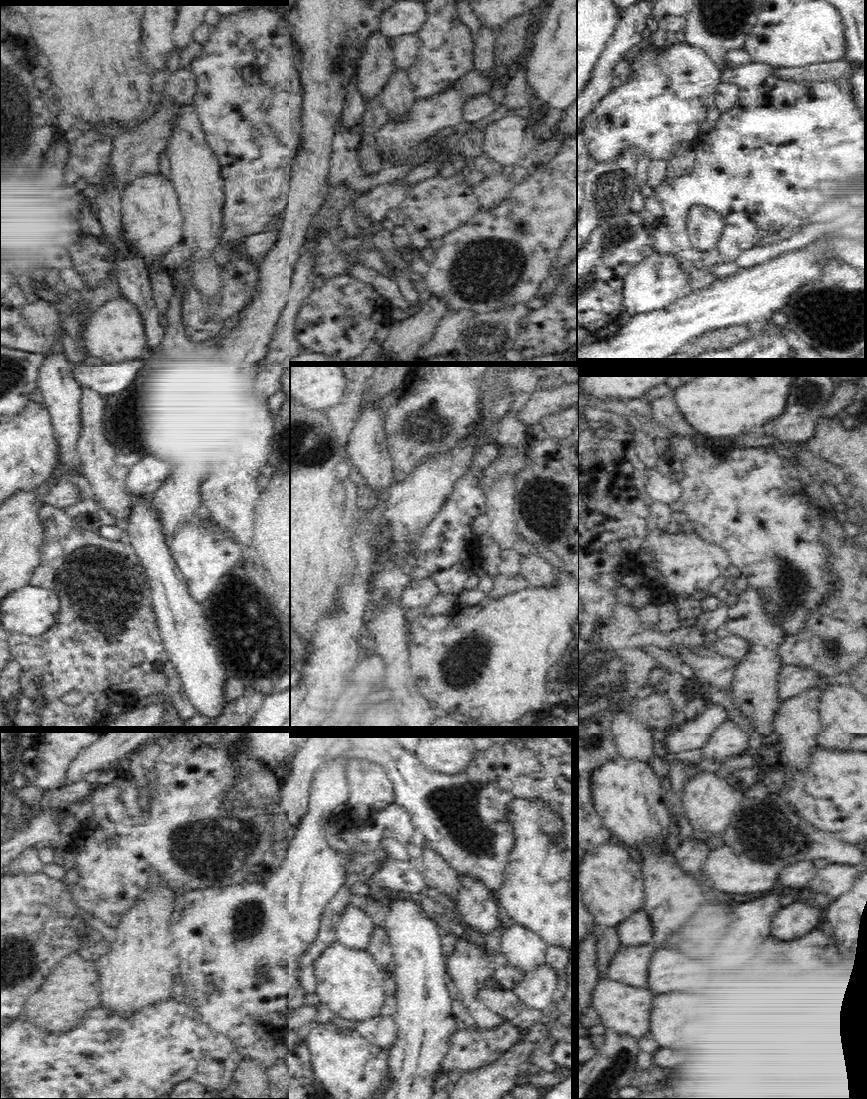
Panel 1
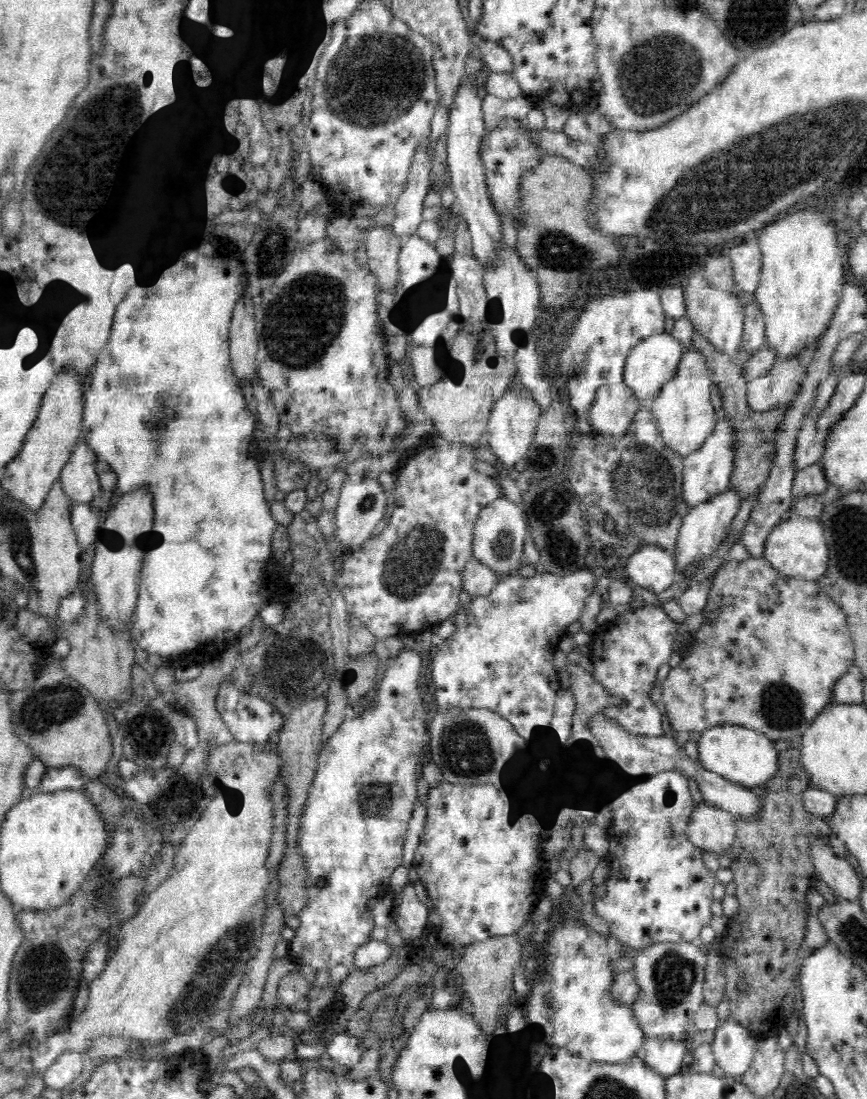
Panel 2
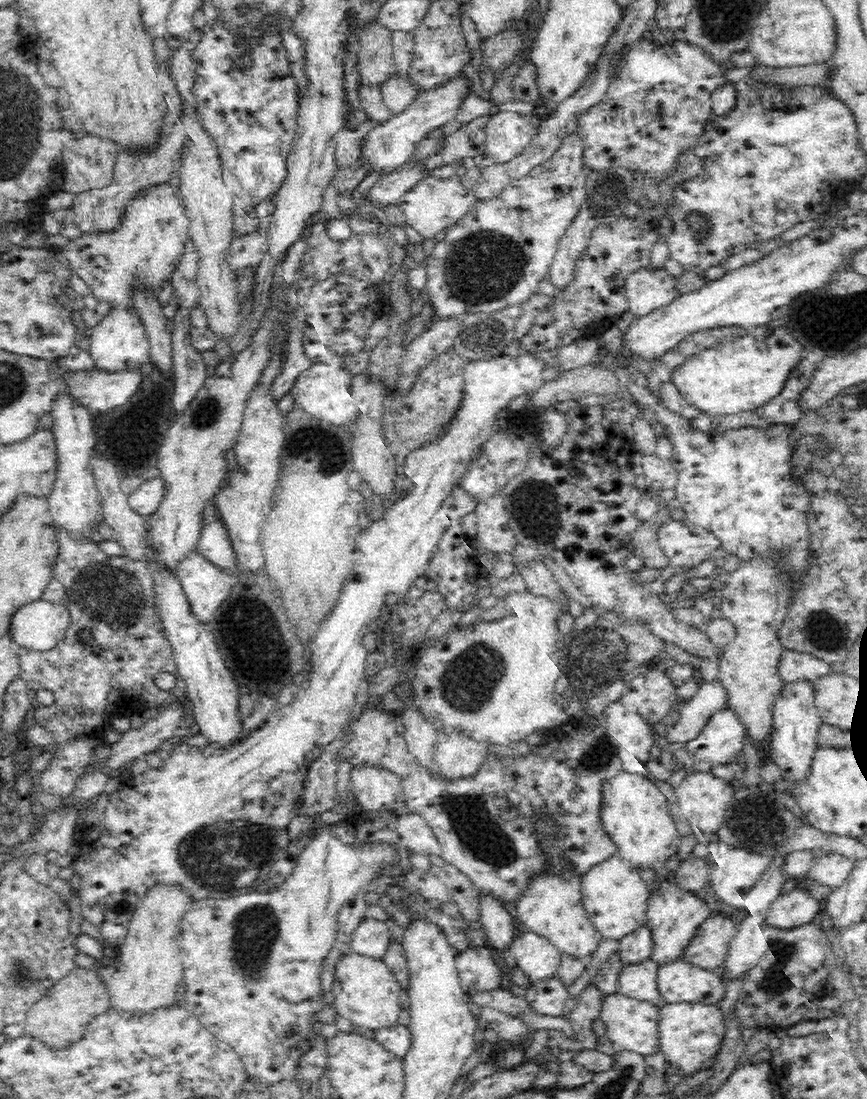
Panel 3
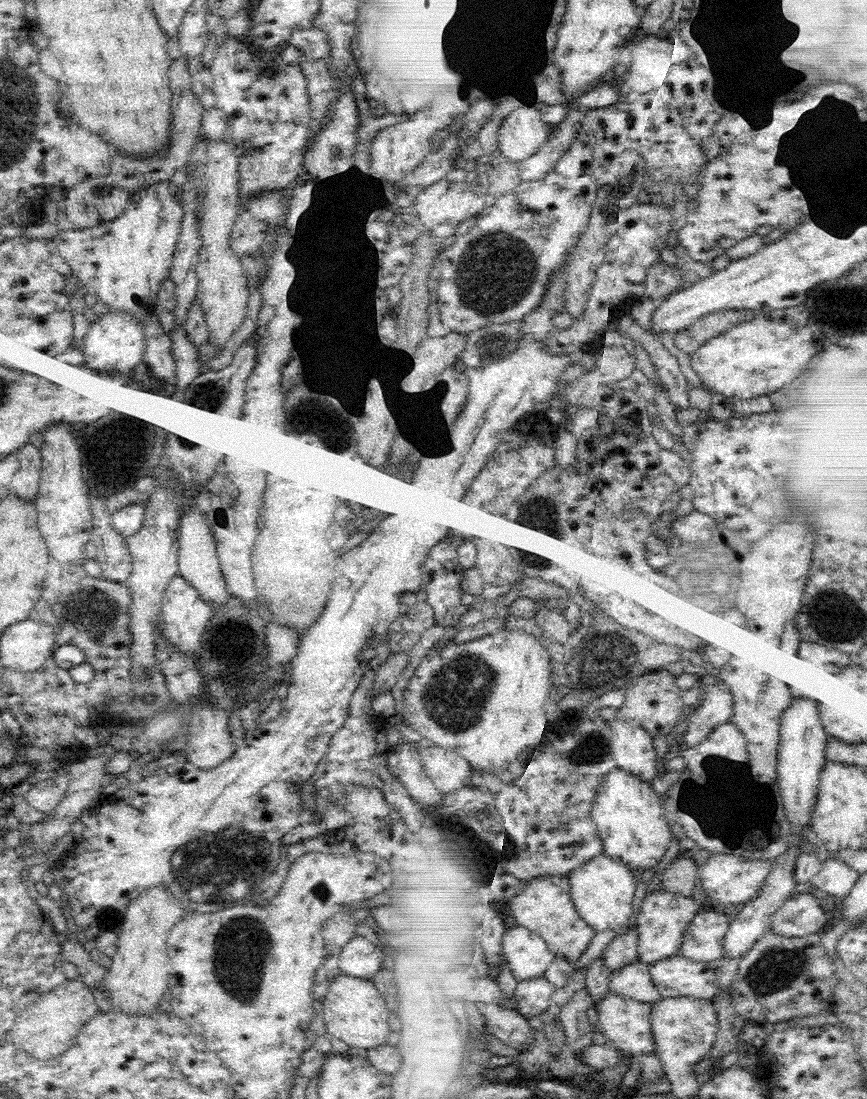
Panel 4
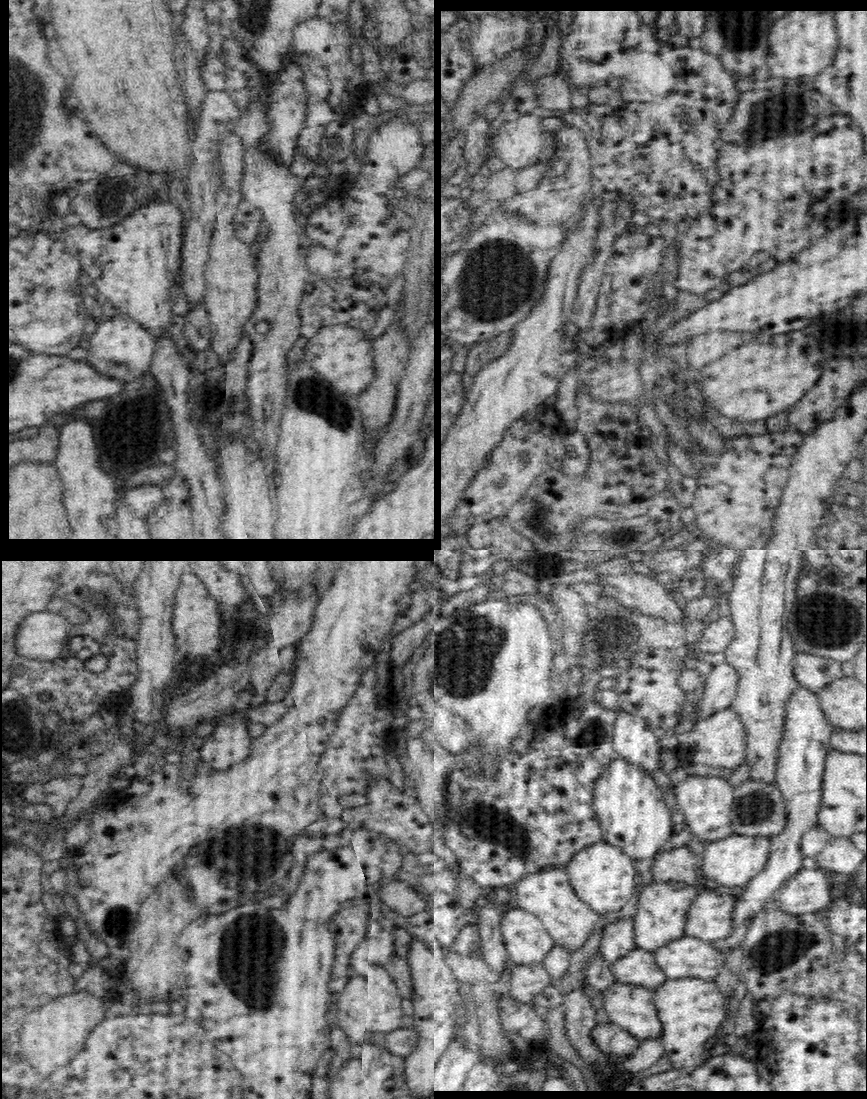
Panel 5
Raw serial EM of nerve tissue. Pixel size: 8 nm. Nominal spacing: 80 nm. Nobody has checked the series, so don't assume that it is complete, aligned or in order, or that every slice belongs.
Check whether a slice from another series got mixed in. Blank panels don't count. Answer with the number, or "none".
2

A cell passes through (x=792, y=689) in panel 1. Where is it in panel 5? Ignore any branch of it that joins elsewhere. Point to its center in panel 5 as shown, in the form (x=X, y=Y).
(x=813, y=673)

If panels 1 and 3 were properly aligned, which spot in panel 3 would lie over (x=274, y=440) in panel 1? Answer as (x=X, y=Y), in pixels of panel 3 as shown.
(x=281, y=456)

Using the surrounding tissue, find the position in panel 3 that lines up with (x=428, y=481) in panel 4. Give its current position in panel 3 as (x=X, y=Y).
(x=418, y=473)

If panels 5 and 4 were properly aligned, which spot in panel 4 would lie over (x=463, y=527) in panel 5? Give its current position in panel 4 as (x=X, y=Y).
(x=451, y=547)

